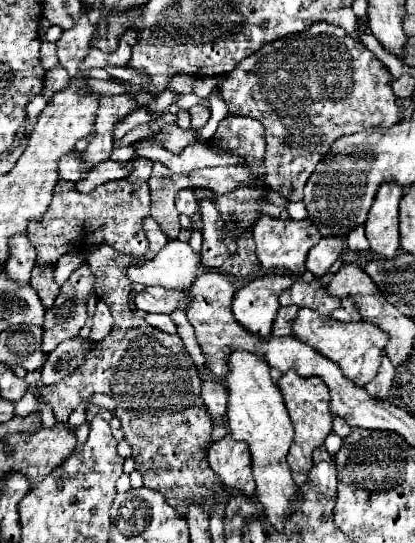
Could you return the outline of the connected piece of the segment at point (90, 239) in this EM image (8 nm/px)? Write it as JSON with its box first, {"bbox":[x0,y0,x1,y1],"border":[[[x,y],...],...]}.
{"bbox":[29,164,151,264],"border":[[[137,164],[137,170],[133,176],[123,178],[123,180],[113,180],[113,182],[105,182],[101,186],[97,186],[91,194],[81,194],[73,188],[75,184],[71,182],[59,182],[49,210],[39,218],[33,220],[29,226],[29,240],[33,242],[35,250],[37,250],[37,262],[39,264],[55,264],[59,256],[73,252],[73,250],[89,250],[91,246],[103,244],[107,242],[109,246],[113,246],[115,250],[123,252],[123,254],[133,254],[133,256],[143,256],[147,250],[147,238],[143,232],[143,218],[149,216],[149,206],[151,206],[151,194],[149,194],[149,186],[147,186],[147,174],[143,174],[143,164]]]}

